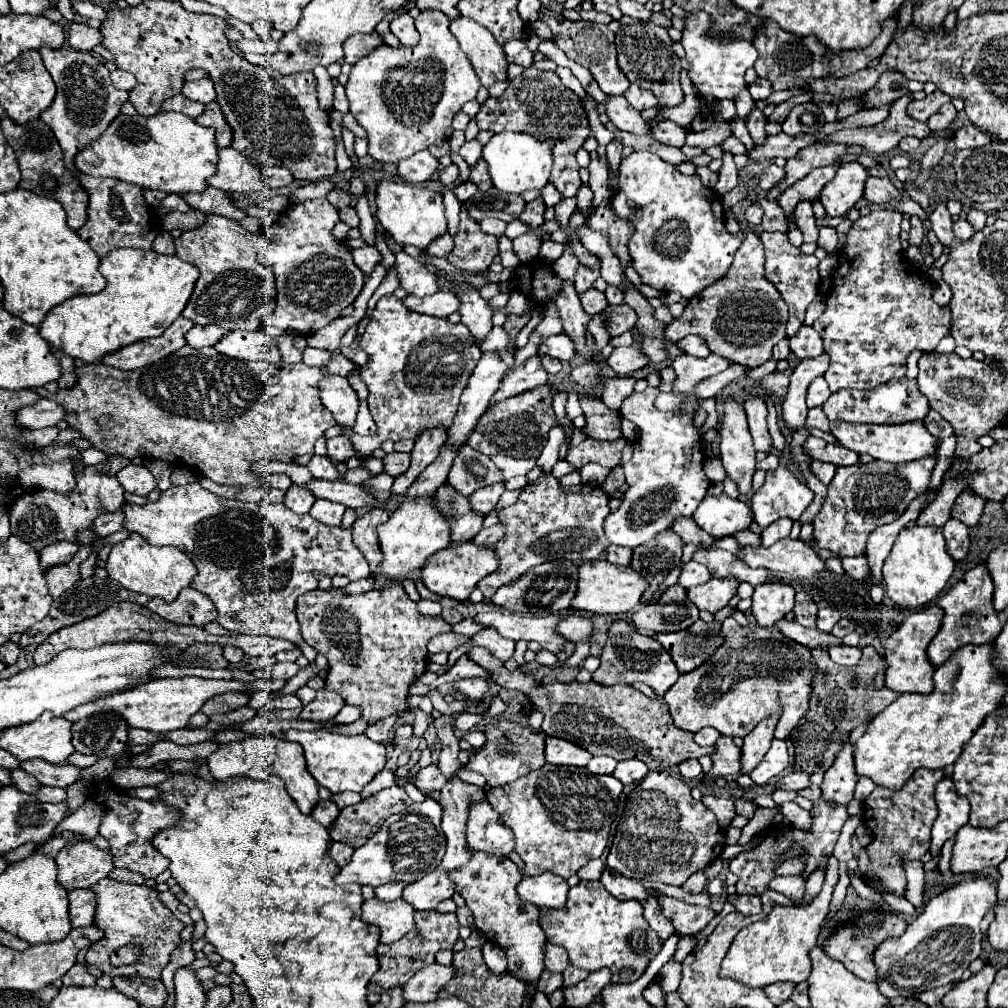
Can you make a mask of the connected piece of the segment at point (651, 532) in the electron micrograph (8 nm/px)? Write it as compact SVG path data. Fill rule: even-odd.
M646 388L640 394L628 396L620 408L622 418L638 426L638 436L634 440L634 456L628 464L622 464L628 490L624 492L620 508L610 512L604 522L604 534L616 546L636 548L670 528L678 516L692 516L710 486L702 470L706 458L700 430L692 426L694 416L658 412L654 408L656 396L658 388Z

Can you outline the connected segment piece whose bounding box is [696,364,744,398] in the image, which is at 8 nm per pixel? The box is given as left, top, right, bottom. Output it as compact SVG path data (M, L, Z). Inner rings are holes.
M730 364L728 370L712 376L712 378L708 378L706 382L700 382L700 384L696 386L696 388L698 388L696 394L698 394L700 398L714 398L724 386L728 386L732 380L738 378L738 372L744 374L744 368L738 366L738 364Z

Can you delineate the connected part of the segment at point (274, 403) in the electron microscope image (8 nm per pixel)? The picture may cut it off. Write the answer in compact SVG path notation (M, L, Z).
M378 264L374 268L374 274L368 276L364 290L360 296L354 300L354 312L348 318L336 318L322 330L306 336L308 346L316 348L326 348L332 352L332 358L327 365L329 370L320 370L314 366L306 366L304 362L298 364L270 364L270 362L246 362L246 360L234 360L224 354L218 354L214 348L190 348L184 346L170 354L168 358L158 360L152 366L146 366L142 370L114 370L106 364L84 364L76 368L78 382L74 388L58 390L58 392L48 392L46 388L34 388L34 392L42 398L52 398L60 406L64 406L66 416L64 420L72 430L78 430L82 438L86 438L96 450L104 454L120 454L126 458L156 458L170 462L172 466L188 466L190 470L202 472L202 476L218 482L218 484L228 484L228 486L242 486L244 490L236 494L238 500L242 502L258 502L264 500L264 494L256 490L266 490L262 488L262 482L258 476L250 472L250 464L262 458L270 460L282 460L290 462L294 456L300 454L314 454L314 442L324 436L324 432L334 426L334 416L330 410L326 410L320 402L318 396L318 380L324 374L338 374L347 377L354 369L353 362L348 360L340 351L340 340L344 332L358 324L358 320L364 318L366 314L366 304L382 278L386 276L386 268Z

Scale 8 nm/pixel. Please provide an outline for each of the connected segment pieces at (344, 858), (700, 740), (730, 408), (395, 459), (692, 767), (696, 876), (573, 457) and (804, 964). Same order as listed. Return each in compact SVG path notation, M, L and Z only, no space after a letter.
M332 842L332 846L330 846L330 856L336 860L336 864L340 868L344 868L350 862L352 854L354 854L354 848L352 846L346 846L342 842Z
M702 728L702 730L698 730L698 732L694 734L694 742L696 742L698 746L714 746L718 738L720 738L720 734L718 734L718 730L714 730L714 728Z
M734 398L724 400L724 418L720 422L720 458L726 474L738 484L740 494L746 494L752 486L754 474L754 446L748 432L746 412Z
M392 452L384 456L384 472L390 476L400 476L404 474L404 470L410 466L410 454L400 454L400 452Z
M686 760L686 762L680 764L680 774L682 774L684 778L688 778L688 780L698 778L698 776L702 774L702 766L698 764L698 760Z
M698 870L698 872L694 872L688 880L686 880L686 884L682 886L686 892L692 892L692 894L700 894L700 892L704 892L704 888L706 888L706 882L708 882L708 876L704 874L704 870Z
M587 437L579 446L568 451L566 460L578 470L591 462L614 468L620 462L624 444L626 440L622 438L614 442L602 442L602 440Z
M834 856L828 858L828 874L822 886L822 892L814 898L812 904L808 904L806 908L798 908L798 906L776 906L764 920L750 924L748 928L740 930L726 954L726 958L722 960L720 966L720 976L724 978L734 978L750 988L764 988L768 984L774 982L794 982L800 984L808 978L810 974L810 948L816 946L818 934L820 934L820 926L822 920L828 914L828 906L830 906L830 898L834 892L834 886L838 882L838 860Z

